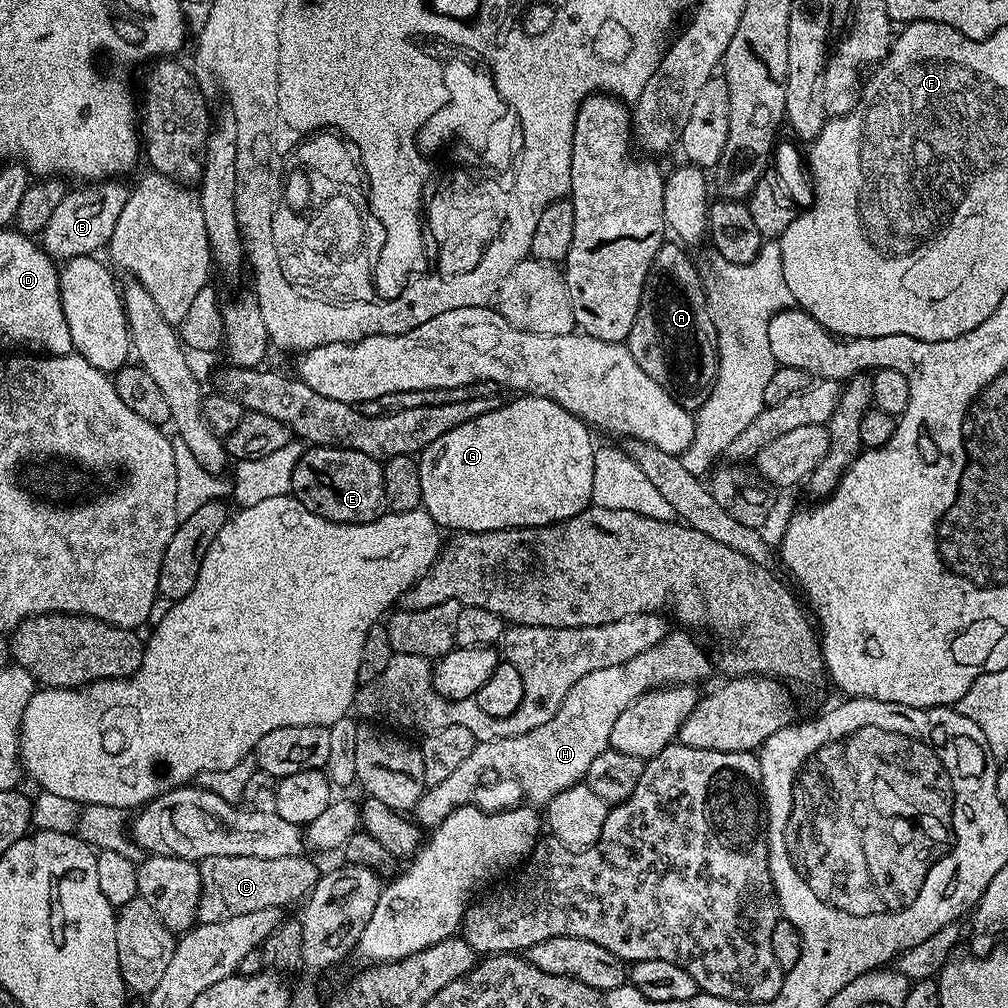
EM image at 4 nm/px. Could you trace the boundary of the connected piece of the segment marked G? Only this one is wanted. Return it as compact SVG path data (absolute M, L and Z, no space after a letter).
M527 394L517 395L516 400L501 403L500 408L493 412L482 414L470 422L462 422L462 426L454 426L454 430L446 430L442 438L434 438L430 446L419 453L418 463L420 465L420 481L422 482L421 505L425 512L434 518L434 522L441 529L453 528L453 533L461 532L497 532L503 528L544 528L548 524L559 524L561 520L574 518L578 513L592 504L592 487L594 486L594 454L597 445L592 444L593 433L589 425L585 424L579 416L567 410L558 402L554 402L545 396L529 396Z

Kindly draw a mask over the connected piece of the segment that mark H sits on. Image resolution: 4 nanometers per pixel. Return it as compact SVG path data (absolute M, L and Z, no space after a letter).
M684 630L669 631L662 642L630 658L630 662L622 662L618 666L606 666L602 670L586 674L586 678L578 678L570 694L566 694L558 714L554 714L550 722L514 738L479 741L469 757L454 770L453 774L450 774L445 781L431 785L418 800L414 809L417 825L422 828L426 826L425 829L428 830L439 827L452 812L473 801L473 794L482 783L488 784L498 779L516 780L521 786L523 795L528 800L532 799L533 801L529 801L536 806L547 805L548 801L562 794L562 790L581 783L588 775L590 762L594 762L594 758L598 758L598 754L602 754L610 746L610 734L614 730L614 722L618 722L618 714L622 714L626 706L633 704L642 693L650 692L657 686L696 686L699 685L699 680L706 679L711 672L714 672L714 664L709 653L707 656L700 649L699 642L692 636L695 635Z

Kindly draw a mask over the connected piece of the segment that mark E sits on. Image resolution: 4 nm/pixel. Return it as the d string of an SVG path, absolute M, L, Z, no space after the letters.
M309 447L294 466L291 495L306 510L339 524L365 524L384 515L384 469L381 461L349 448Z

